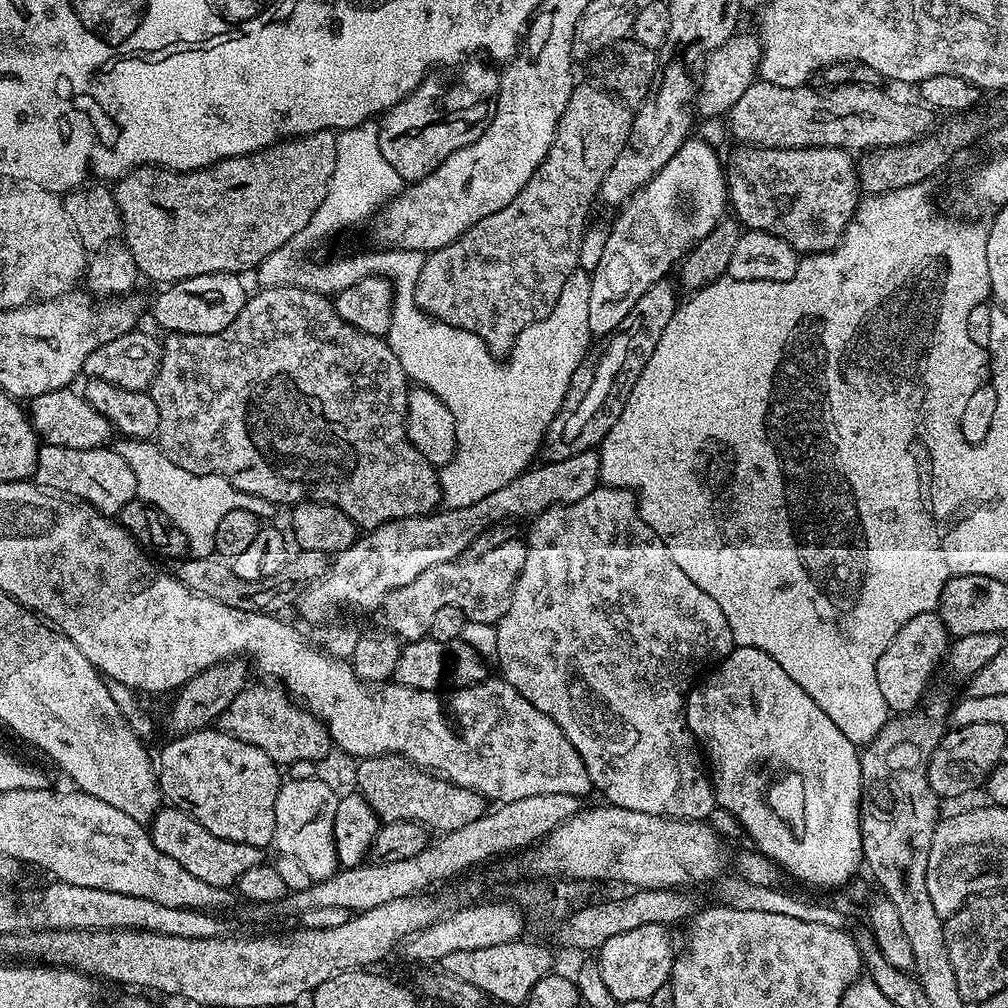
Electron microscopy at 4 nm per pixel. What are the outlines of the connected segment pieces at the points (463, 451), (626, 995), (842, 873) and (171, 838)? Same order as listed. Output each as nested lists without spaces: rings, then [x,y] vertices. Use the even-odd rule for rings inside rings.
[[[375,119],[367,120],[364,124],[359,124],[353,128],[341,128],[336,132],[336,157],[334,158],[334,174],[330,177],[330,186],[326,186],[326,198],[322,198],[322,206],[318,206],[318,210],[314,210],[314,218],[310,218],[310,222],[306,222],[306,226],[302,230],[298,230],[298,234],[294,234],[294,238],[290,238],[290,242],[286,242],[278,250],[274,250],[274,254],[270,254],[265,260],[254,269],[254,277],[256,276],[257,285],[260,288],[277,288],[278,286],[294,286],[295,288],[305,288],[311,292],[320,292],[322,295],[331,297],[333,294],[346,290],[346,286],[354,286],[354,282],[362,282],[362,278],[367,276],[382,276],[392,286],[392,325],[387,334],[387,342],[390,350],[394,350],[394,358],[398,358],[398,362],[402,362],[402,370],[409,378],[413,385],[430,390],[438,397],[439,400],[447,406],[450,414],[454,414],[454,426],[456,427],[456,456],[450,463],[443,465],[439,469],[440,478],[440,499],[444,508],[461,508],[462,506],[474,506],[474,502],[482,502],[482,498],[486,498],[486,494],[494,494],[494,490],[502,490],[502,486],[506,486],[506,482],[514,482],[514,478],[518,478],[523,472],[528,471],[530,465],[537,459],[538,453],[541,451],[544,435],[550,426],[550,422],[554,422],[554,418],[558,414],[558,410],[562,406],[562,402],[566,398],[566,390],[570,386],[570,382],[574,378],[574,370],[578,370],[578,366],[589,355],[588,343],[594,340],[592,331],[590,330],[590,306],[586,302],[590,298],[590,282],[591,275],[587,271],[577,270],[570,274],[570,278],[566,278],[566,286],[562,286],[561,301],[580,300],[584,302],[580,304],[580,332],[576,332],[572,336],[572,341],[568,344],[568,360],[556,360],[563,354],[564,348],[560,345],[560,340],[556,336],[544,336],[543,323],[537,322],[526,326],[526,330],[522,330],[520,339],[514,342],[514,346],[509,350],[508,355],[504,359],[493,356],[492,352],[486,346],[486,342],[482,342],[482,338],[478,338],[478,334],[470,334],[470,330],[462,330],[458,326],[450,326],[443,324],[441,320],[436,320],[432,316],[428,316],[418,306],[416,301],[416,283],[418,282],[418,274],[424,265],[425,253],[422,252],[401,252],[399,250],[379,250],[380,252],[356,252],[353,256],[348,256],[345,260],[328,260],[325,264],[311,264],[308,260],[300,260],[304,256],[307,248],[312,248],[315,244],[323,242],[327,236],[336,236],[339,232],[344,232],[347,228],[352,228],[355,224],[360,224],[363,220],[371,221],[381,208],[387,205],[393,196],[398,195],[405,187],[406,182],[398,174],[398,170],[394,170],[394,166],[390,166],[390,162],[386,162],[386,158],[382,155],[382,146],[378,146],[378,134],[380,133],[379,123]]]
[[[663,924],[638,926],[626,934],[617,934],[610,942],[598,949],[598,963],[602,970],[602,982],[606,982],[610,994],[618,1002],[626,1000],[651,1001],[658,986],[669,983],[674,972],[674,951],[672,940],[668,937],[669,929]]]
[[[733,647],[732,653],[725,660],[719,661],[689,692],[684,709],[688,729],[692,731],[692,736],[706,757],[717,805],[738,818],[744,827],[745,837],[752,836],[751,843],[756,851],[775,862],[785,877],[792,879],[793,876],[800,884],[809,884],[812,888],[844,888],[856,876],[855,872],[862,868],[864,858],[860,833],[860,752],[857,745],[852,744],[850,738],[846,738],[846,734],[834,726],[834,722],[830,722],[822,706],[818,706],[814,698],[810,698],[810,694],[806,694],[806,690],[802,690],[802,686],[798,686],[798,682],[794,682],[794,678],[790,678],[790,674],[786,674],[786,670],[782,670],[774,658],[770,658],[770,654],[766,654],[766,650]]]
[[[171,806],[161,807],[157,812],[150,825],[150,835],[154,846],[158,846],[162,854],[174,858],[178,866],[184,867],[188,873],[194,874],[194,878],[206,882],[209,886],[231,889],[239,885],[242,874],[246,874],[246,870],[262,862],[261,849],[246,846],[246,842],[230,842],[218,838],[210,834],[206,826],[202,826],[185,812],[179,812]]]

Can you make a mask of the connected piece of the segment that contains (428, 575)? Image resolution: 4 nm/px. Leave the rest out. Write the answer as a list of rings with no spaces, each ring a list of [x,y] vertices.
[[[515,538],[474,561],[461,558],[424,570],[418,578],[414,578],[414,582],[406,582],[406,586],[389,592],[384,599],[382,613],[388,619],[387,627],[401,641],[423,640],[428,636],[430,622],[441,606],[458,606],[469,625],[499,624],[510,610],[510,598],[514,598],[514,586],[522,574],[522,566],[526,564],[527,549],[528,545],[523,539]]]

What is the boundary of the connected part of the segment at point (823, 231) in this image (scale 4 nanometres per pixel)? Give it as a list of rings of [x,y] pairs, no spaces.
[[[736,146],[732,152],[732,157],[726,160],[726,179],[728,182],[728,199],[731,211],[735,219],[739,221],[745,229],[753,232],[769,232],[786,242],[790,242],[792,249],[798,254],[811,254],[813,252],[831,252],[840,243],[842,234],[846,226],[852,221],[852,215],[856,213],[857,206],[860,205],[862,193],[860,191],[860,179],[856,176],[857,165],[853,157],[842,148],[757,148],[755,146]]]

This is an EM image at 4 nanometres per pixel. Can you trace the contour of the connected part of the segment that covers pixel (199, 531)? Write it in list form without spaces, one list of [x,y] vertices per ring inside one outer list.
[[[120,438],[115,441],[114,451],[122,458],[126,458],[126,462],[134,470],[137,497],[146,501],[147,504],[153,504],[158,510],[162,510],[162,514],[166,514],[166,518],[170,518],[170,522],[174,522],[174,526],[178,526],[178,530],[182,530],[182,534],[186,534],[188,550],[193,557],[211,557],[216,552],[214,534],[218,530],[218,522],[222,522],[222,517],[225,514],[230,514],[230,510],[250,510],[250,514],[259,516],[261,521],[271,521],[268,519],[274,512],[273,504],[238,490],[229,480],[221,476],[190,474],[190,470],[182,470],[182,466],[174,466],[174,462],[170,462],[170,458],[166,458],[160,445],[155,442]]]

